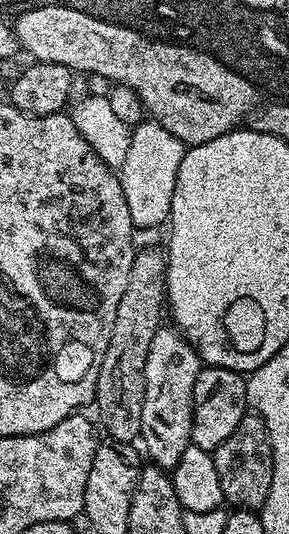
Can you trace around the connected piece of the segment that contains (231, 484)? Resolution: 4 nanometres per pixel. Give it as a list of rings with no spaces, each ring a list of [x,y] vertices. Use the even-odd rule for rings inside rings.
[[[246,413],[235,433],[212,451],[215,469],[219,472],[219,485],[223,485],[225,503],[237,509],[257,511],[267,501],[273,476],[273,450],[269,444],[267,425],[256,413]]]

